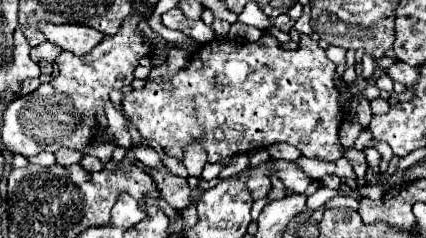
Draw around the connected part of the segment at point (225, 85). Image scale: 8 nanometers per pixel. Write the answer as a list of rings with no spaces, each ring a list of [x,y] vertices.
[[[265,34],[259,44],[239,44],[233,40],[211,40],[201,44],[193,54],[191,62],[175,74],[171,80],[149,80],[139,90],[129,90],[123,96],[123,112],[137,126],[141,136],[149,136],[161,144],[167,156],[177,156],[181,160],[183,148],[189,140],[201,140],[209,162],[219,162],[231,158],[239,152],[251,152],[255,148],[267,148],[277,142],[289,142],[301,150],[303,156],[333,162],[347,158],[353,166],[357,178],[365,178],[367,160],[361,150],[343,148],[339,142],[339,130],[343,124],[343,108],[339,104],[341,94],[335,82],[337,66],[327,58],[325,50],[317,46],[309,36],[301,34],[301,44],[297,50],[281,50],[279,42]]]

